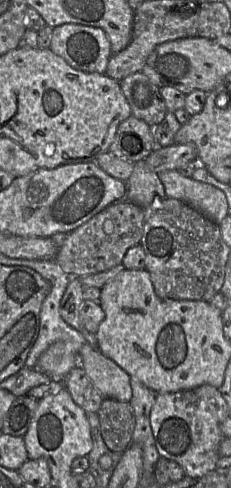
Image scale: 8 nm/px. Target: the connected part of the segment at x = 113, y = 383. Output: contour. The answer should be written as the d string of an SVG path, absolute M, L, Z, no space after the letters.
M85 342L80 351L80 366L104 398L129 402L132 398L131 376L113 360Z

